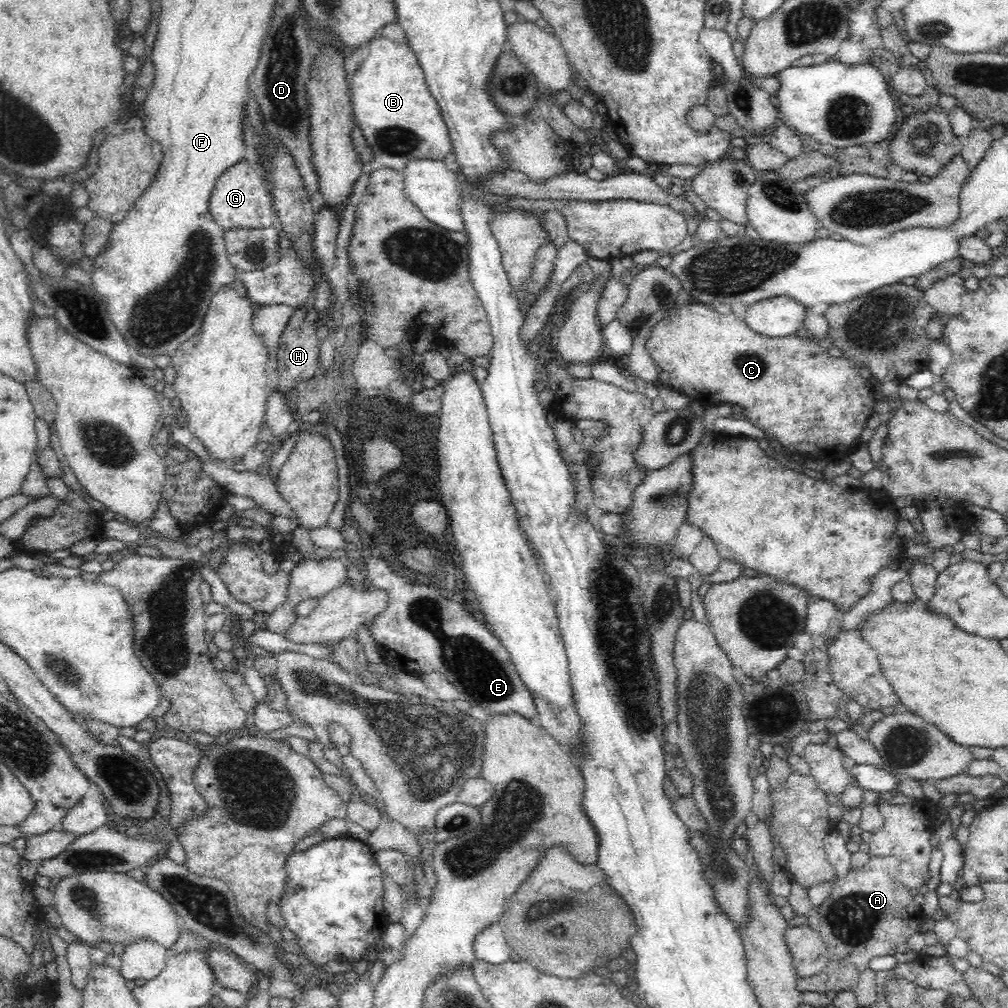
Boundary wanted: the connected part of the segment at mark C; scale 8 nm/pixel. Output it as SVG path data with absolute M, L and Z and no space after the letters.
M705 304L682 308L680 314L673 314L666 320L666 330L652 330L645 347L660 370L660 382L667 388L678 390L703 405L716 401L738 404L743 410L742 418L775 436L790 452L827 461L833 467L856 450L862 430L874 413L872 382L864 379L850 361L828 356L826 349L811 337L770 338L758 334L745 322L736 320L734 313L722 315Z

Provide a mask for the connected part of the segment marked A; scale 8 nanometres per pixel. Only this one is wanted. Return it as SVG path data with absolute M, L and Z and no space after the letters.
M870 855L869 861L862 868L851 869L844 878L837 878L829 896L822 904L813 906L807 924L823 938L829 952L829 961L826 968L818 974L797 980L797 989L801 993L853 991L860 980L859 974L868 969L869 959L873 959L874 956L894 955L898 952L898 946L876 946L876 944L888 944L888 942L902 944L908 942L908 939L918 932L917 921L922 921L926 917L921 914L922 908L918 906L909 888L897 879L898 867L899 862L895 857Z

